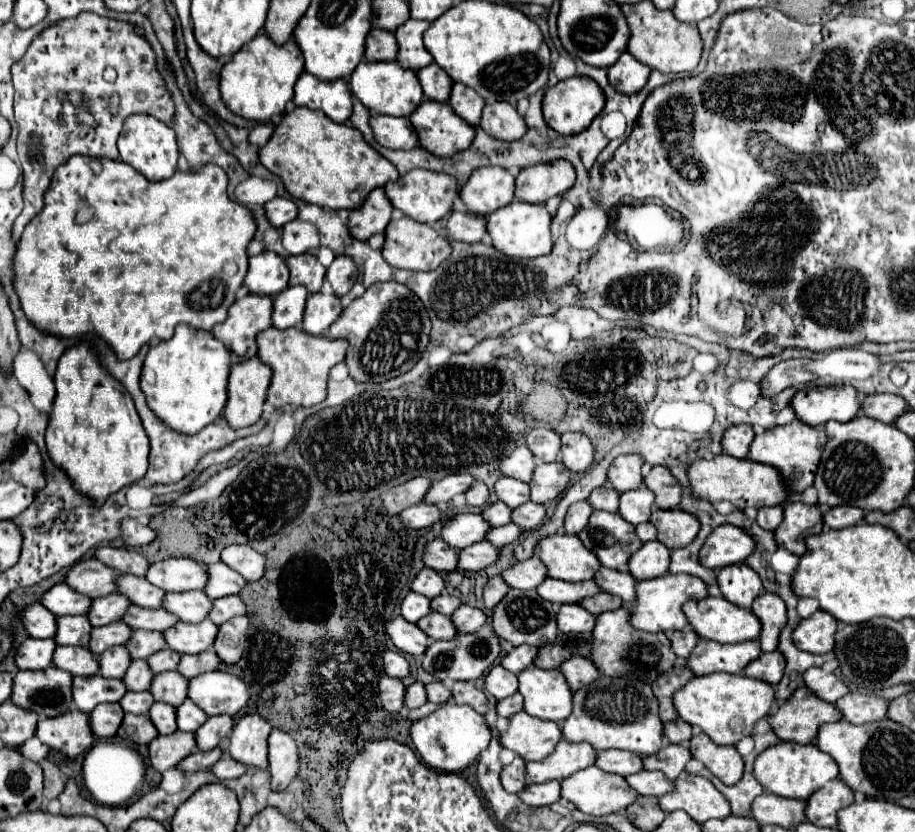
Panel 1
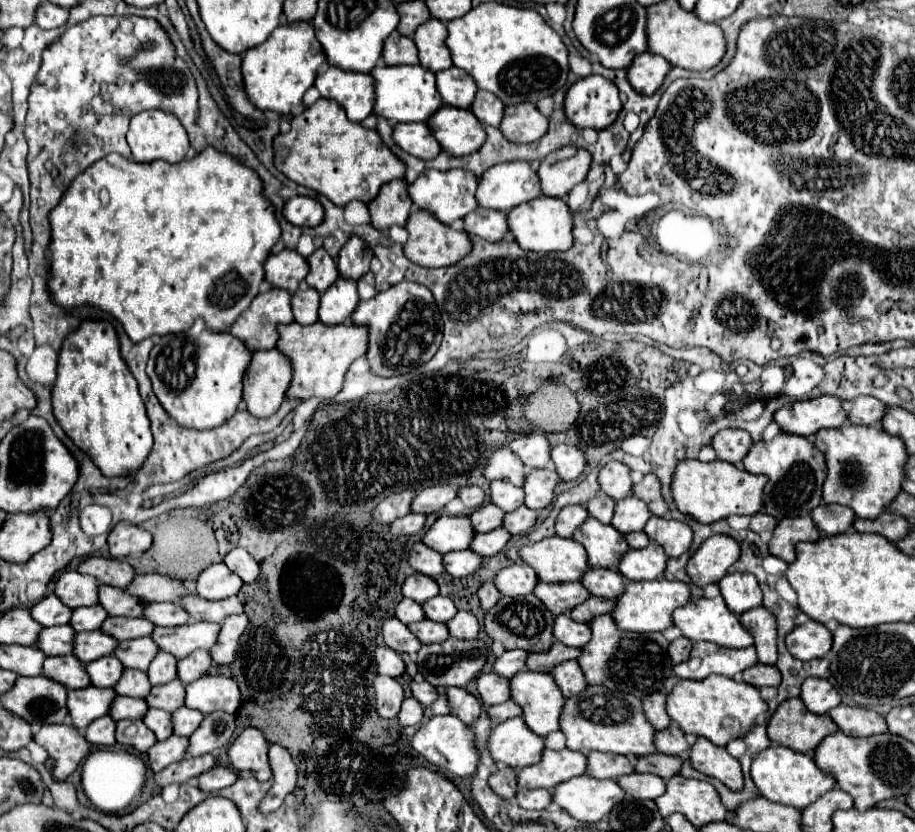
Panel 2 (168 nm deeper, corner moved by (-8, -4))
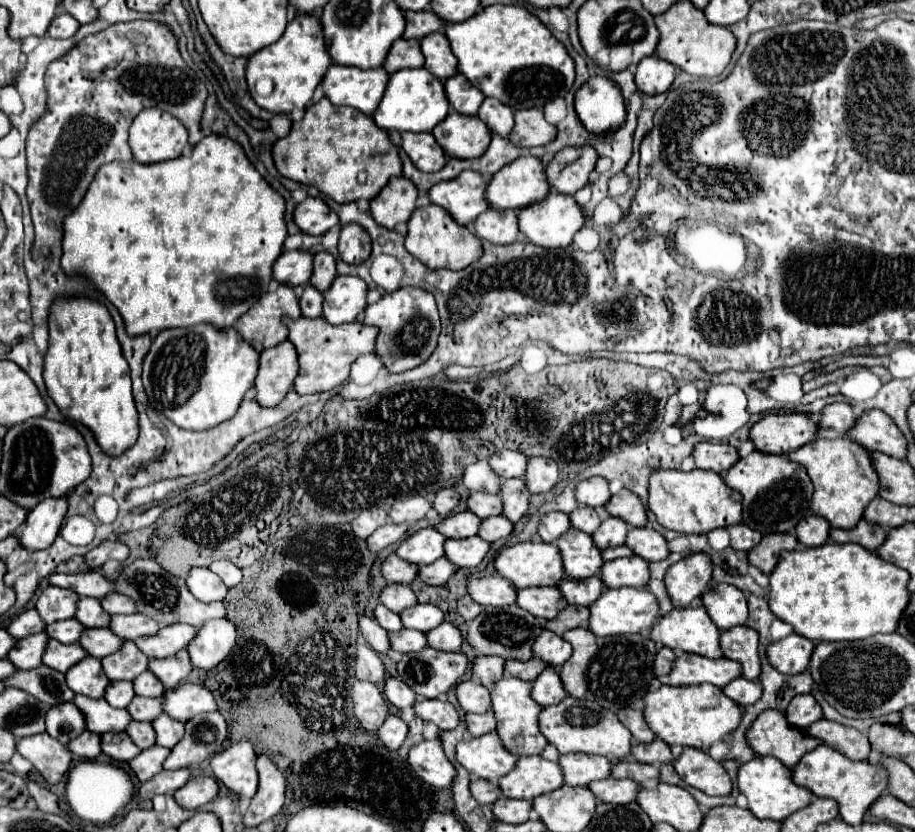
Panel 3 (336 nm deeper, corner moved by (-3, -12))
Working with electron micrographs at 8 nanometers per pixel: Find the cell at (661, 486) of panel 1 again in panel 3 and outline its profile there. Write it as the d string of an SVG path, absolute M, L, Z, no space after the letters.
M621 489L617 495L613 495L605 503L605 511L611 517L625 519L625 523L631 527L645 527L647 525L645 507L643 507L641 499L635 493L631 493L629 489Z

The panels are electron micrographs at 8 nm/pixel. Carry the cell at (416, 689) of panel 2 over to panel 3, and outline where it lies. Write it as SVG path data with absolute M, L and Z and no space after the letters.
M387 677L385 685L383 685L383 695L389 703L393 703L397 709L405 709L405 707L413 707L413 703L417 701L415 693L411 691L411 687L407 687L399 677Z

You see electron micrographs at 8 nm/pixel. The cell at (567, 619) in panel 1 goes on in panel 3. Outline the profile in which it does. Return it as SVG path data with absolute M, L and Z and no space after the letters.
M543 631L539 639L535 639L533 657L543 659L543 663L551 667L557 667L571 657L571 645L565 643L559 635L553 635L551 631Z

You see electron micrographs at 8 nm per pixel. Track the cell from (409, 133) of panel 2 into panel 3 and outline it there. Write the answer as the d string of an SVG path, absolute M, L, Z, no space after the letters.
M403 133L403 149L413 165L425 173L443 169L449 159L431 133Z

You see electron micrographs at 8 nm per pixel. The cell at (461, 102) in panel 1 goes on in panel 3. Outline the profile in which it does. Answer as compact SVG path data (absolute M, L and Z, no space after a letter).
M487 97L483 101L483 105L479 107L479 119L483 119L483 123L493 131L493 133L499 133L501 137L507 137L515 125L515 119L513 119L513 111L499 103L499 99L493 99L493 97Z

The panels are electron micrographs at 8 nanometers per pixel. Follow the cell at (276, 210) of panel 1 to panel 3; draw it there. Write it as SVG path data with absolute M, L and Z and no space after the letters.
M307 197L295 209L295 223L307 235L325 235L331 227L339 225L339 217L323 199Z

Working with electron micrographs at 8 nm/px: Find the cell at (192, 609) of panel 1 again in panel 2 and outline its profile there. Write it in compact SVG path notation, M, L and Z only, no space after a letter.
M148 603L144 617L154 625L162 625L162 627L184 625L190 621L188 611L178 607L178 603Z

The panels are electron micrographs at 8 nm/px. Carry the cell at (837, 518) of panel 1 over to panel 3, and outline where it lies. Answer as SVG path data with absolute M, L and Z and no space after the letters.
M807 515L797 523L797 541L805 547L819 547L829 541L829 525L823 517Z

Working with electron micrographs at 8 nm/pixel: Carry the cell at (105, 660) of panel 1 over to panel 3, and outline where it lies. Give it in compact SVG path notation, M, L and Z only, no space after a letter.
M87 655L83 661L75 663L75 667L71 667L65 673L65 677L67 677L67 685L71 687L73 693L81 693L81 695L87 695L93 699L103 697L103 693L109 685L109 679L107 679L107 675L103 675L99 659L91 657L91 655Z

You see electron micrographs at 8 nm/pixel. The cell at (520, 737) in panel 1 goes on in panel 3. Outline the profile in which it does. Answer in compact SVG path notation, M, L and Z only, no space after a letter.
M495 731L483 737L465 737L457 745L455 757L469 773L487 779L489 783L507 775L517 761L517 757L501 745Z

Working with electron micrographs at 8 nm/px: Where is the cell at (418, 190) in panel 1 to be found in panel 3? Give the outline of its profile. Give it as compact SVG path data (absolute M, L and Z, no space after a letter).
M463 171L459 177L431 187L429 201L447 209L457 223L469 225L489 209L485 189L487 181L479 171Z

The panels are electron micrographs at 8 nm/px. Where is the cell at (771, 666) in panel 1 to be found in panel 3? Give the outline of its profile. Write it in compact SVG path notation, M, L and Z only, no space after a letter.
M737 677L729 685L725 685L721 691L731 701L739 703L739 707L747 707L747 705L755 703L755 699L759 699L759 695L761 695L761 687L759 687L757 681L747 681L747 679L741 679L741 677Z

